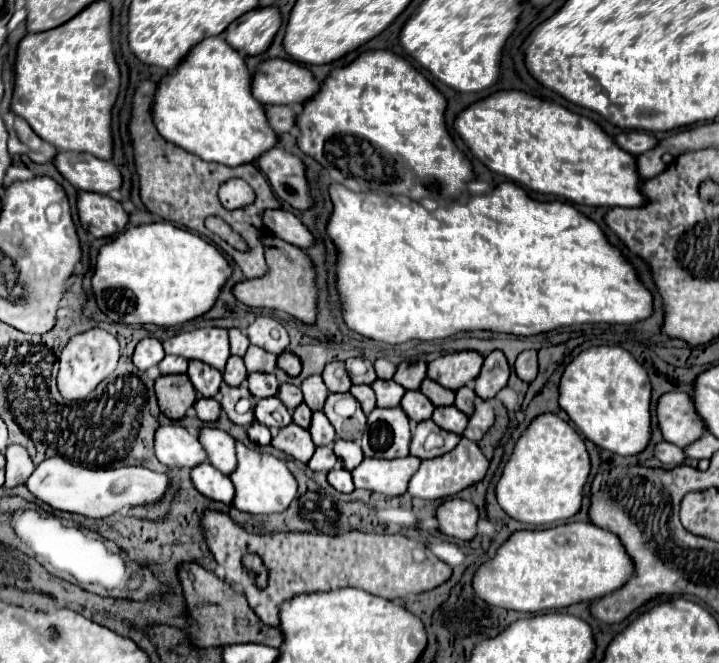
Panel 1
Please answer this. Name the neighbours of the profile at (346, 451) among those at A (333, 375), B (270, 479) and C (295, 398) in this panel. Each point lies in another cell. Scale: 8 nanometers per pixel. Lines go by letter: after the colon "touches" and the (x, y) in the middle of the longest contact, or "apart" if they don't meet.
A: apart
B: apart
C: apart

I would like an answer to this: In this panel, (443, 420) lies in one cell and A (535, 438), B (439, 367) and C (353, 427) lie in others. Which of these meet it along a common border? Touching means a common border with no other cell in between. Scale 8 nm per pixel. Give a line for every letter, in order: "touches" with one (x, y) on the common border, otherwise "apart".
A: apart
B: apart
C: apart

